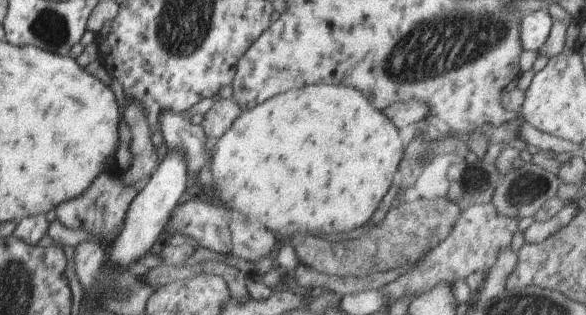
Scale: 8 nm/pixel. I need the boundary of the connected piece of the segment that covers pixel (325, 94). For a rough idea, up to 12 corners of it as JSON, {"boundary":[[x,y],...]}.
{"boundary":[[360,90],[274,93],[213,197],[280,233],[369,223],[403,142]]}

